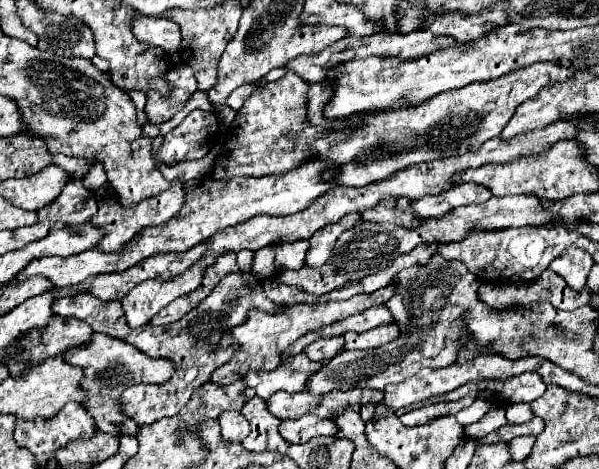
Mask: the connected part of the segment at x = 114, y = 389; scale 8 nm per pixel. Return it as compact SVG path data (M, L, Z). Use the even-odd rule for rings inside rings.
M94 334L92 344L88 344L86 348L78 348L76 352L68 352L64 360L84 370L84 390L88 392L88 406L82 406L92 412L92 418L96 420L100 432L108 432L114 436L136 436L140 430L140 426L124 416L120 408L122 392L134 384L164 384L176 372L174 364L168 358L150 358L124 340L106 334Z

